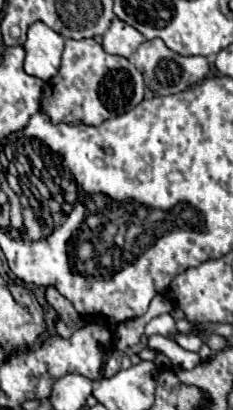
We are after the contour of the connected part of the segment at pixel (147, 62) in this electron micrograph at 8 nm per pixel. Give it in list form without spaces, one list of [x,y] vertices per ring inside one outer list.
[[[152,39],[152,41],[144,41],[138,51],[134,53],[134,65],[140,69],[140,73],[144,75],[146,87],[150,87],[156,95],[174,95],[180,93],[184,89],[188,89],[194,83],[202,81],[208,73],[208,63],[206,57],[182,57],[174,51],[170,51],[162,39]]]

